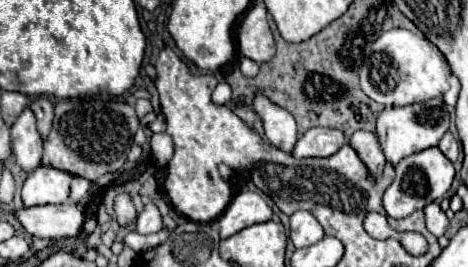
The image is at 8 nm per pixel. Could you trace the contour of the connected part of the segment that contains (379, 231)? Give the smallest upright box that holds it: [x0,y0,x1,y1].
[365,213,397,239]

